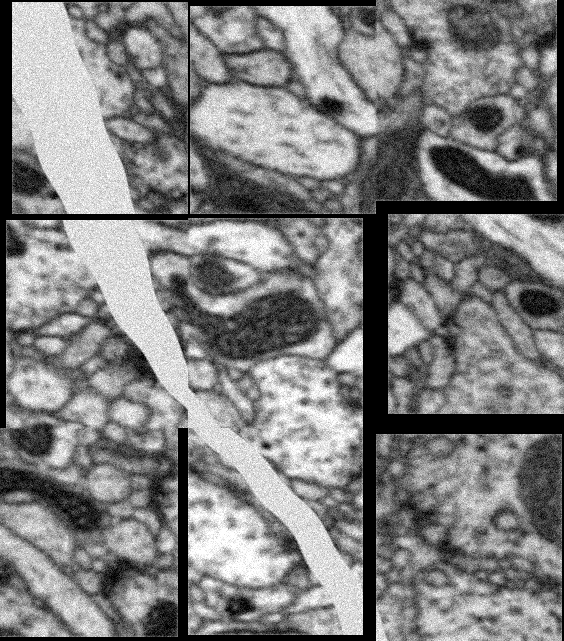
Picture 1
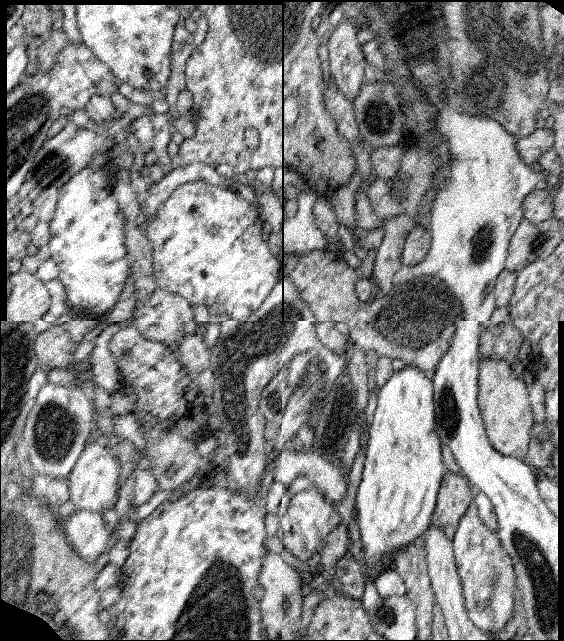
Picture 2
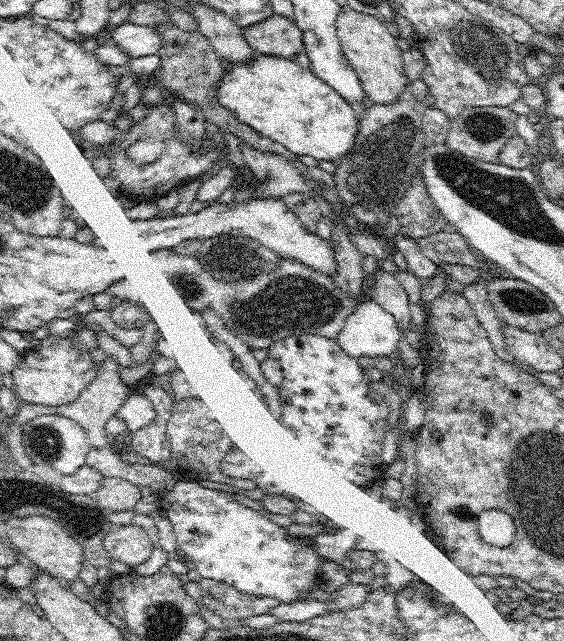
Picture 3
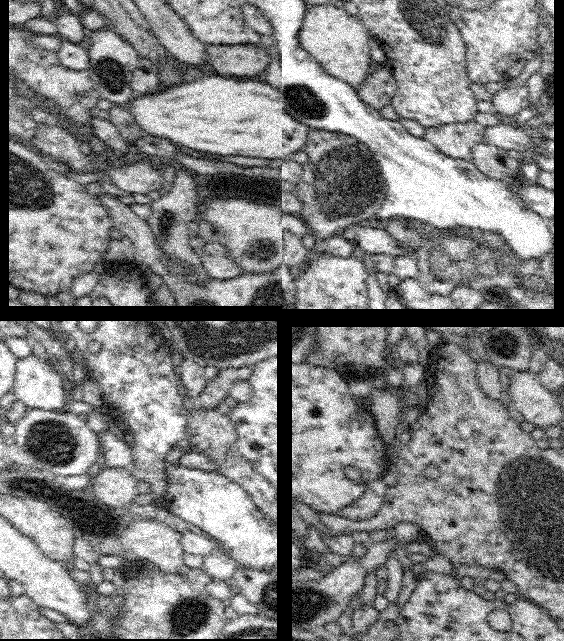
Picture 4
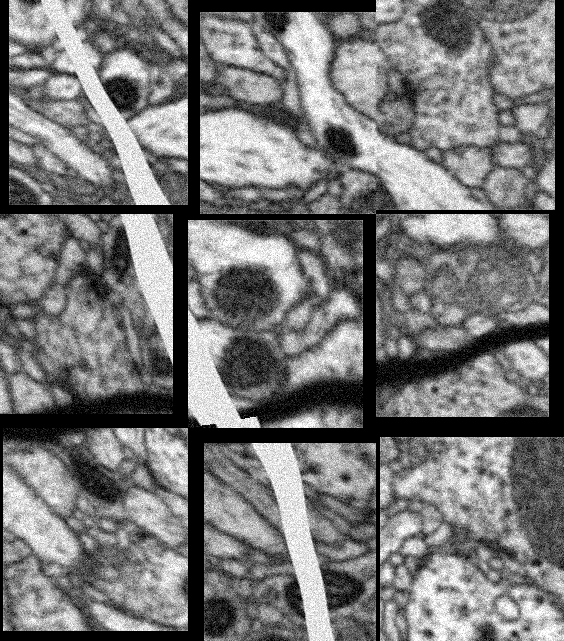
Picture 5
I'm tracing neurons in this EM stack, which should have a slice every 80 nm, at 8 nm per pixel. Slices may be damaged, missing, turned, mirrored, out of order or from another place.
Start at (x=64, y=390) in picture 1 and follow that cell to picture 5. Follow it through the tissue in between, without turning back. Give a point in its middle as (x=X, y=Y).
(x=33, y=403)

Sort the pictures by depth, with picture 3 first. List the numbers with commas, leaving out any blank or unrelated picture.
3, 1, 2, 4, 5

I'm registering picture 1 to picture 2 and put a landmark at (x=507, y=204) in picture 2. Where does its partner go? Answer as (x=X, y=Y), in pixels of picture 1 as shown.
(x=495, y=174)

